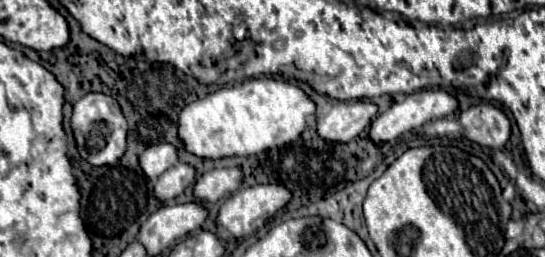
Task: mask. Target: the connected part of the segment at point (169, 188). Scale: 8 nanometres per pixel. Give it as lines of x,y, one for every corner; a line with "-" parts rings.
179,162
177,166
173,166
171,170
165,170
165,172
159,176
159,180
157,180
155,188
153,188
153,196
155,196
157,200
161,200
161,202
173,200
173,198
177,198
193,180
195,180
195,168
189,166
189,164
181,164
181,162

